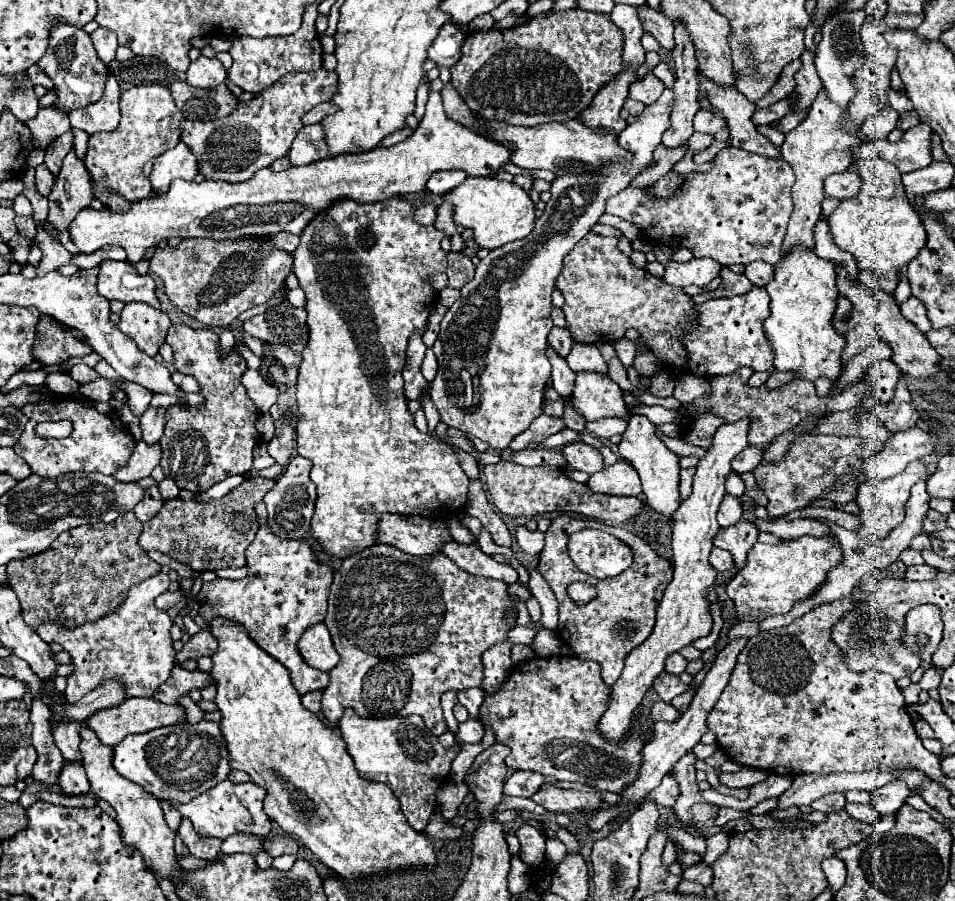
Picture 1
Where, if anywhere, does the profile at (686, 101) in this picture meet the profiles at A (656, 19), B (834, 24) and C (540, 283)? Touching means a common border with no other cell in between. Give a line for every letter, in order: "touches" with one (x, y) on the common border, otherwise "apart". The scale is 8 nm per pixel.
A: touches (673, 35)
B: apart
C: touches (670, 114)

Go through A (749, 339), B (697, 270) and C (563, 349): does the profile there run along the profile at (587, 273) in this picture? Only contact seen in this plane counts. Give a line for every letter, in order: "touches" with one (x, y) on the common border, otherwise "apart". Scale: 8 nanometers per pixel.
A: touches (683, 333)
B: touches (671, 284)
C: touches (571, 335)

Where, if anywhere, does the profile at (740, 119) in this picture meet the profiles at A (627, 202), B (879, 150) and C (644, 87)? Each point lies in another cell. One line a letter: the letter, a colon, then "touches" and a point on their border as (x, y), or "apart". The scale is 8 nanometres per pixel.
A: touches (754, 152)
B: apart
C: apart

